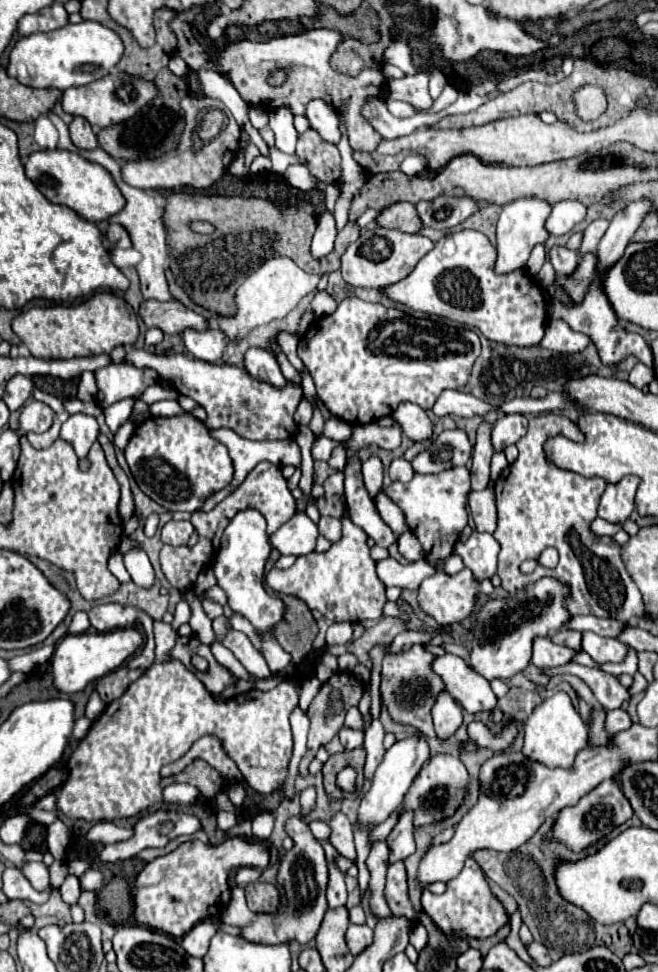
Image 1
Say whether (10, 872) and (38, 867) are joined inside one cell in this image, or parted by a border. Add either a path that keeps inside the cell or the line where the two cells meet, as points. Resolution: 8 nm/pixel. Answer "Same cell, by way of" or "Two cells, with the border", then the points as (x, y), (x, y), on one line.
Two cells, with the border (22, 869), (23, 874), (27, 877), (27, 880), (31, 882), (31, 886), (33, 886), (35, 890), (42, 892), (44, 891), (44, 889), (50, 888)

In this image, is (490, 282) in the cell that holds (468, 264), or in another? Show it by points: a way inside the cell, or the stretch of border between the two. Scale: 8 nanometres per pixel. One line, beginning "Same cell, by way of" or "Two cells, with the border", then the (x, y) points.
Same cell, by way of (493, 278)

